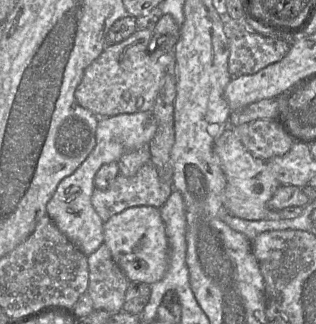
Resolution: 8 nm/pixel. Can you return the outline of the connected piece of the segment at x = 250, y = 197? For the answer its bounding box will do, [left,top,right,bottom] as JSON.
[214,127,280,220]

